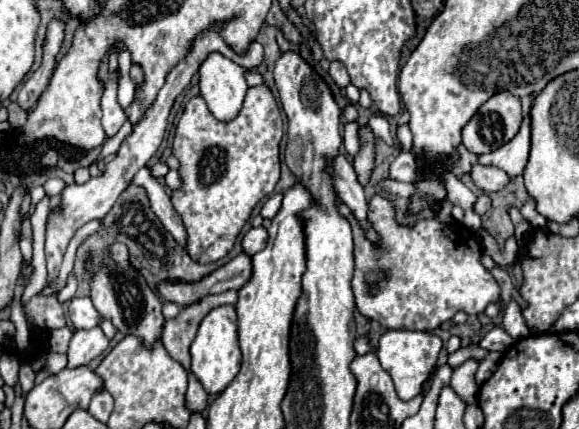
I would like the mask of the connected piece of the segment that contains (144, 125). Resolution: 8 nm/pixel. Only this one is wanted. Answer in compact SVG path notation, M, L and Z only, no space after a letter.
M218 21L218 23L212 23L206 31L200 31L194 39L192 39L192 47L186 55L186 59L182 59L182 63L176 63L172 67L172 71L166 75L166 83L162 85L162 89L158 91L154 103L150 103L146 109L144 109L144 115L142 119L134 125L132 133L122 141L116 157L112 161L106 163L102 175L98 177L90 177L88 183L84 185L68 185L64 191L62 191L62 205L58 211L52 211L48 215L48 223L46 223L46 261L48 261L48 283L52 283L58 275L58 269L60 269L60 263L62 263L62 255L70 243L70 239L74 237L74 233L94 221L94 219L102 219L110 209L112 205L116 203L118 195L128 187L128 183L132 181L132 177L138 173L138 169L142 169L148 159L156 153L156 149L160 147L162 139L164 139L164 133L166 133L166 123L168 123L168 115L170 115L170 109L172 109L172 103L174 99L182 93L182 89L190 83L192 75L198 71L200 63L206 59L206 55L210 51L220 51L222 55L230 57L232 61L236 61L238 65L242 65L244 69L254 69L260 65L262 61L262 45L258 41L250 41L246 53L236 53L224 39L222 39L222 27L224 27L224 21Z

